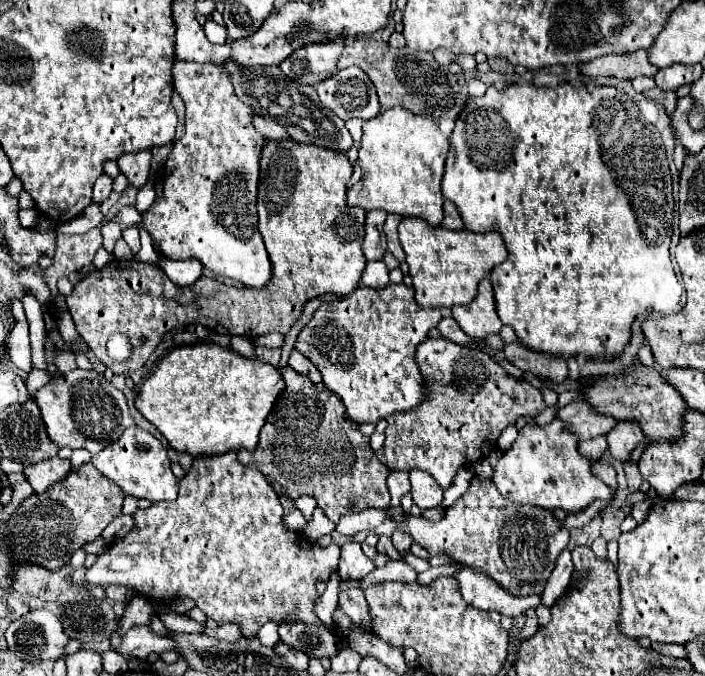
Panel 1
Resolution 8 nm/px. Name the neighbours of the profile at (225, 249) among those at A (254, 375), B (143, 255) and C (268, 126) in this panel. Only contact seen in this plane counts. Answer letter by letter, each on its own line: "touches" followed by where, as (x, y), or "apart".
A: apart
B: touches (152, 240)
C: touches (256, 129)

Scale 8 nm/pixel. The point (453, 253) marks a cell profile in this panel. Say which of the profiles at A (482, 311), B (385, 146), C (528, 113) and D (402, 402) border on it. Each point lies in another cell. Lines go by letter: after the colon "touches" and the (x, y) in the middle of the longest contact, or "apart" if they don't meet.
A: touches (474, 295)
B: touches (423, 219)
C: touches (500, 236)
D: touches (419, 304)

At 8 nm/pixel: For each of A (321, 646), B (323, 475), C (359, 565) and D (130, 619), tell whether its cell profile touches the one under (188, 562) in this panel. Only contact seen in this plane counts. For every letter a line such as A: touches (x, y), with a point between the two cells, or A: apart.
A: touches (301, 622)
B: touches (266, 478)
C: touches (339, 557)
D: touches (143, 597)

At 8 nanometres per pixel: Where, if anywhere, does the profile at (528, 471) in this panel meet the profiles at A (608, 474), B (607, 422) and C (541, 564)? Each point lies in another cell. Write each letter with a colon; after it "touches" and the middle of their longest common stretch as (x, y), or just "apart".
A: touches (601, 480)
B: touches (568, 426)
C: touches (516, 502)

